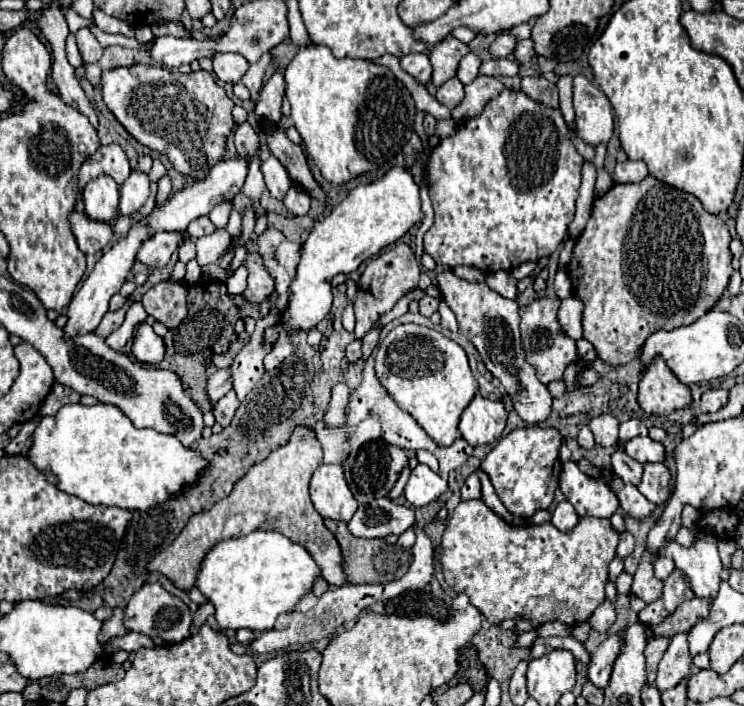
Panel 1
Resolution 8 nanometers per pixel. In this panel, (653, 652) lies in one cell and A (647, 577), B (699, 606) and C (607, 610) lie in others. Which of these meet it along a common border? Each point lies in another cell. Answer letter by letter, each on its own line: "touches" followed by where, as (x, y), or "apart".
A: apart
B: touches (660, 635)
C: apart

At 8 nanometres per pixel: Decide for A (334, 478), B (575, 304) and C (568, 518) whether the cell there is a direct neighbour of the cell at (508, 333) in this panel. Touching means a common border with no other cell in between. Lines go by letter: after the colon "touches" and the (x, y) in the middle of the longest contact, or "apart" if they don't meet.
A: apart
B: apart
C: apart

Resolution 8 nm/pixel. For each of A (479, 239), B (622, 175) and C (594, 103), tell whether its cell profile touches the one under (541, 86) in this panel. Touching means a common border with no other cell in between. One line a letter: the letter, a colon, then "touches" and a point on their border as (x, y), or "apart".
A: touches (537, 100)
B: apart
C: apart

